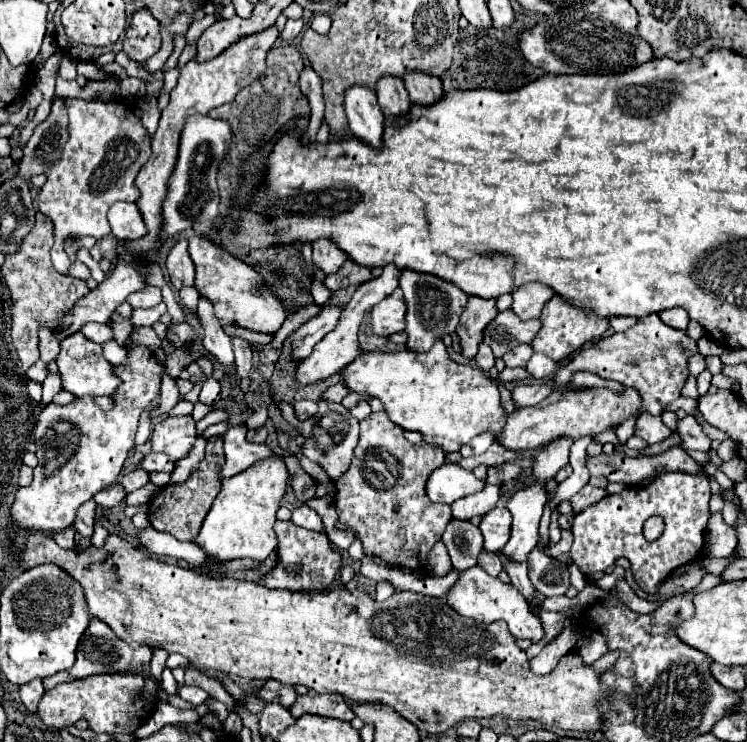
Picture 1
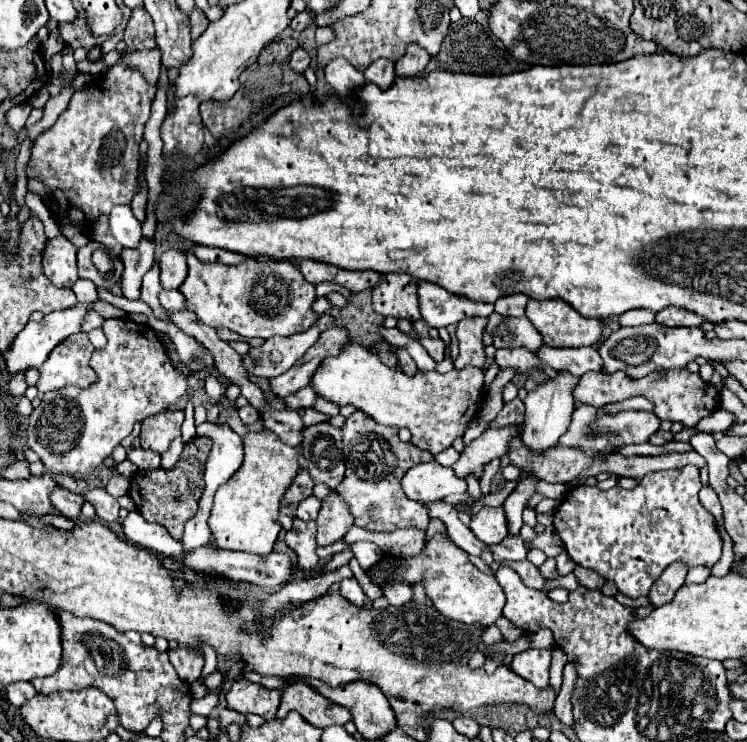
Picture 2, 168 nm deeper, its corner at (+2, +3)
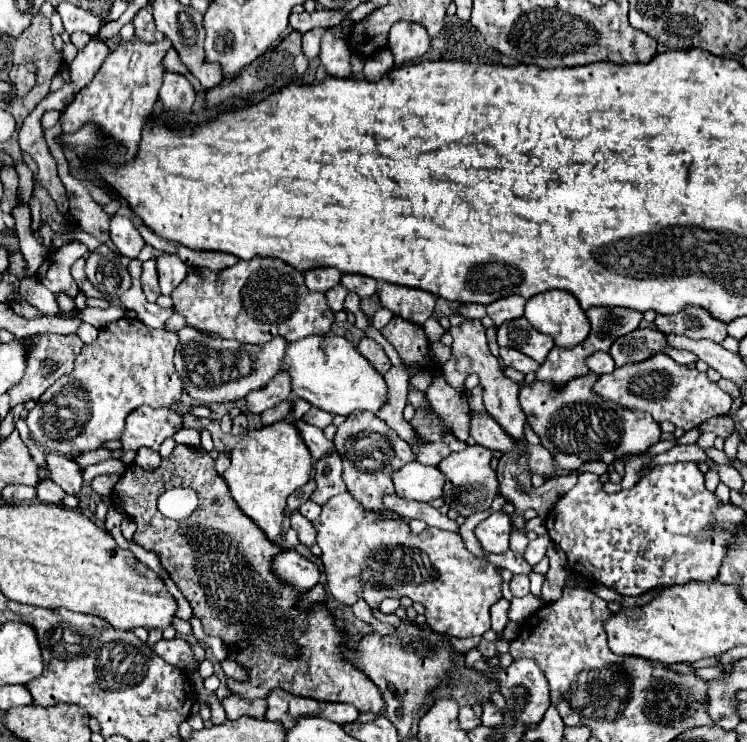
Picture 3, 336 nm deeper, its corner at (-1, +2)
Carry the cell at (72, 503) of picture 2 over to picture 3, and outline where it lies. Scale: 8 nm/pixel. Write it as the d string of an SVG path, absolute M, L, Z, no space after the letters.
M52 480L40 482L36 488L38 488L38 500L44 504L62 504L62 500L66 496L66 492Z

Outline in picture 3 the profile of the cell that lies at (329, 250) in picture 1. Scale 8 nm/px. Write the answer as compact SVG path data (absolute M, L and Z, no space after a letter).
M314 268L304 272L304 280L306 286L314 292L326 292L332 286L336 286L340 282L340 272L336 268Z

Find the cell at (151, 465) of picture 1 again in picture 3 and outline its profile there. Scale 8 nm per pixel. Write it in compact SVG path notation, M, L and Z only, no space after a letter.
M140 448L138 454L136 454L136 458L134 458L134 464L138 464L144 470L154 470L154 468L158 468L160 460L162 460L160 454L154 452L152 448Z

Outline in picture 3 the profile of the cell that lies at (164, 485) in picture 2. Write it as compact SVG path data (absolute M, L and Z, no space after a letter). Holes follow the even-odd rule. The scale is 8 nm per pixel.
M178 444L168 458L162 458L162 464L156 470L144 472L136 464L130 464L114 486L112 504L124 510L130 518L134 518L138 526L134 540L140 546L154 550L162 558L162 564L170 572L172 580L186 596L186 600L192 604L194 616L200 618L204 634L222 638L226 646L242 648L242 654L236 656L236 662L250 672L250 680L236 682L228 678L228 688L234 694L252 700L268 696L274 688L282 688L286 692L322 702L348 702L356 706L360 714L364 712L380 714L384 710L384 700L382 694L378 692L378 686L362 670L358 670L356 666L352 666L348 660L342 658L342 646L346 644L346 636L334 624L330 612L324 606L316 606L308 614L298 612L296 610L298 594L292 588L286 588L270 574L272 558L278 552L282 552L282 548L270 542L266 534L254 522L250 522L250 518L238 508L238 504L232 500L228 492L224 478L214 468L214 458L210 456L210 452ZM176 486L192 488L198 494L198 508L192 512L188 520L170 520L162 516L160 510L156 508L158 496L168 488Z

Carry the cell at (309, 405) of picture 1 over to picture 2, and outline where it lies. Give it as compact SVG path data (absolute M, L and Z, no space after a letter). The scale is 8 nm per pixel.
M301 409L299 411L299 415L301 415L301 419L303 419L303 423L309 427L309 425L315 425L315 423L323 423L323 421L327 421L329 417L327 415L323 415L323 413L317 413L315 409Z

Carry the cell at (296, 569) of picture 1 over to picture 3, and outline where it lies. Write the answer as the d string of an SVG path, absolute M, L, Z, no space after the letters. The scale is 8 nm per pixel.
M292 512L292 528L298 532L298 538L300 538L300 544L312 548L316 544L316 530L312 526L310 520L306 520L300 512Z

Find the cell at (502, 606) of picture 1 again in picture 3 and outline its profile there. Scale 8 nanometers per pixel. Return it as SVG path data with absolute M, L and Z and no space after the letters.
M348 492L322 506L314 528L322 548L328 592L338 602L354 604L364 598L370 608L376 608L384 598L408 596L426 606L426 622L436 632L468 638L490 630L490 606L502 598L500 568L468 552L460 534L440 528L412 534L406 520L396 516L384 520L384 516L364 512Z

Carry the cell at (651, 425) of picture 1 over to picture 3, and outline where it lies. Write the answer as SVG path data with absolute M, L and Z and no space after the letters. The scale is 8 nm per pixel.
M588 372L588 376L580 376L572 382L568 382L564 388L550 388L550 384L546 382L532 382L532 384L522 384L520 388L520 406L528 416L530 426L534 428L534 432L542 438L542 444L554 454L554 462L558 468L566 468L566 470L578 470L582 464L586 462L606 462L612 464L616 458L626 456L626 454L642 454L646 452L652 444L656 444L660 440L660 424L646 412L638 412L638 410L630 410L630 408L622 408L614 402L602 400L592 392L592 372Z

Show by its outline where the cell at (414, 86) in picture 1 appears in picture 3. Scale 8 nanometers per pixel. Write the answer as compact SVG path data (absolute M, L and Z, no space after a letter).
M396 22L390 30L388 44L396 58L396 66L404 66L426 54L430 48L430 38L426 34L426 28L420 24Z

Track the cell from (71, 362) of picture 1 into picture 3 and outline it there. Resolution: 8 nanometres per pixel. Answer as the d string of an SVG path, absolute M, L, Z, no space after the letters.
M38 334L30 344L28 368L26 368L24 378L8 390L10 392L10 406L16 406L26 400L38 400L54 384L54 380L70 374L74 370L74 358L78 356L78 352L82 352L82 346L84 346L84 342L76 334L70 334L70 336Z

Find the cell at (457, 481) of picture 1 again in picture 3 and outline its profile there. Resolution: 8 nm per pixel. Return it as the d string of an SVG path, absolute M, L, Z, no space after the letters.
M408 462L392 474L392 480L400 498L432 502L436 498L442 498L442 484L446 476L442 476L442 472L438 472L436 466Z

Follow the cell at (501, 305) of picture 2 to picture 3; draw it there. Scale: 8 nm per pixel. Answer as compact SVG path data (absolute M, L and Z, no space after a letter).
M508 296L508 298L500 298L492 304L486 306L488 316L494 320L496 326L500 326L506 320L514 320L520 318L524 314L524 298L522 296Z

